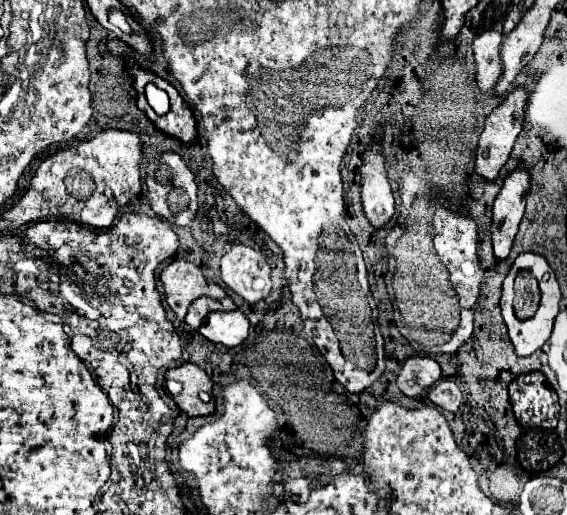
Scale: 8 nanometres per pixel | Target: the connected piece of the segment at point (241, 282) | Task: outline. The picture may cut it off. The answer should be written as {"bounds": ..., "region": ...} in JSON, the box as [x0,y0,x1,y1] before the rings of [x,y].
{"bounds":[221,244,271,304],"region":[[[235,244],[221,258],[223,282],[249,304],[255,304],[271,292],[271,268],[265,256],[245,244]]]}

